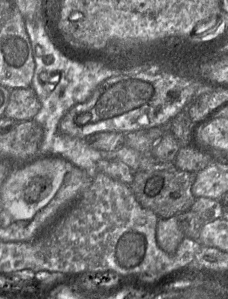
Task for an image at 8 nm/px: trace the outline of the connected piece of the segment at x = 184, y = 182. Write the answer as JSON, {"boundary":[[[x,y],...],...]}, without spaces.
{"boundary":[[[176,167],[158,171],[134,171],[131,191],[144,208],[152,210],[159,218],[169,218],[190,210],[195,197],[192,186],[196,173],[179,170]]]}

